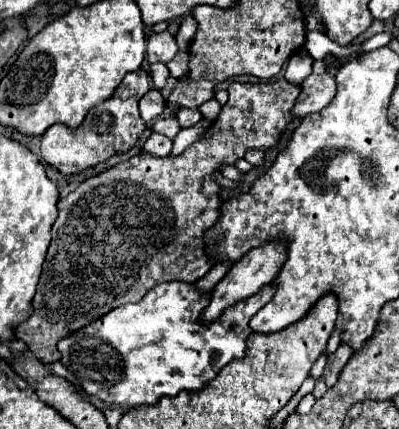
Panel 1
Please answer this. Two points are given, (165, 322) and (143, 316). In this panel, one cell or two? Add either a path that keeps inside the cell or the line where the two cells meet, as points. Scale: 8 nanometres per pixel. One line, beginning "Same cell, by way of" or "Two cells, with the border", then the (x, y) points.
Same cell, by way of (154, 322)

